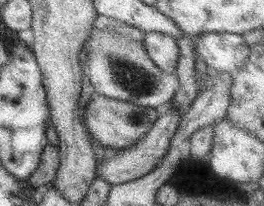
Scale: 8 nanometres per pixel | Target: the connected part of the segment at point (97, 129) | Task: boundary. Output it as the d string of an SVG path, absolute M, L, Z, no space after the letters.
M93 94L84 105L84 122L91 138L102 146L112 149L125 149L141 139L158 119L158 112L154 108L138 106L133 102L124 102L115 98Z

